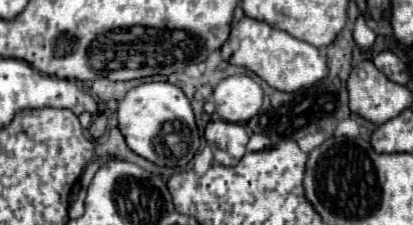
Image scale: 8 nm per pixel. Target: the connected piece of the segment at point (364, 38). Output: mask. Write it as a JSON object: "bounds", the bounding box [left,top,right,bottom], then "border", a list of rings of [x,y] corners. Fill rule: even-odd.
{"bounds":[354,17,376,49],"border":[[[358,17],[356,25],[354,25],[354,39],[362,49],[370,49],[374,39],[376,39],[376,33],[366,25],[364,17]]]}

